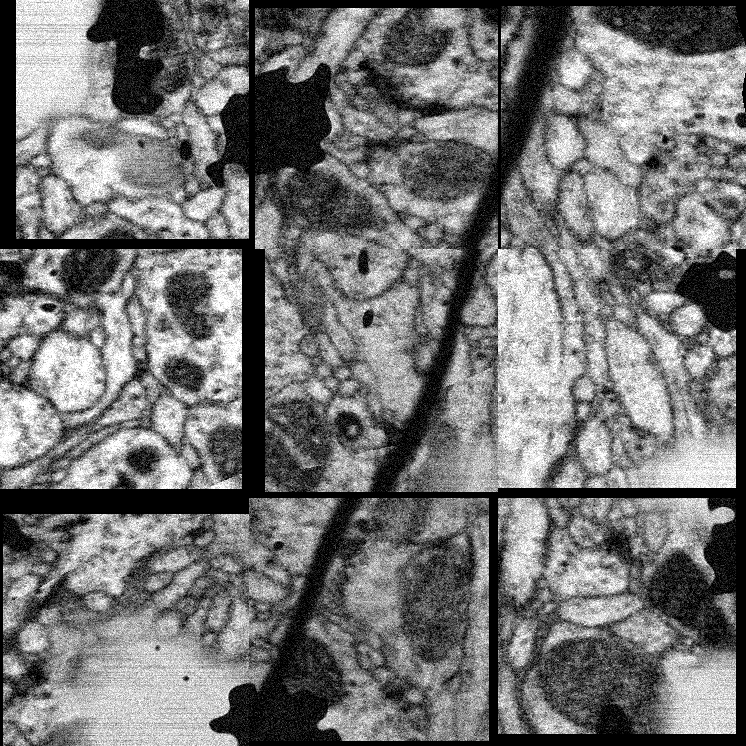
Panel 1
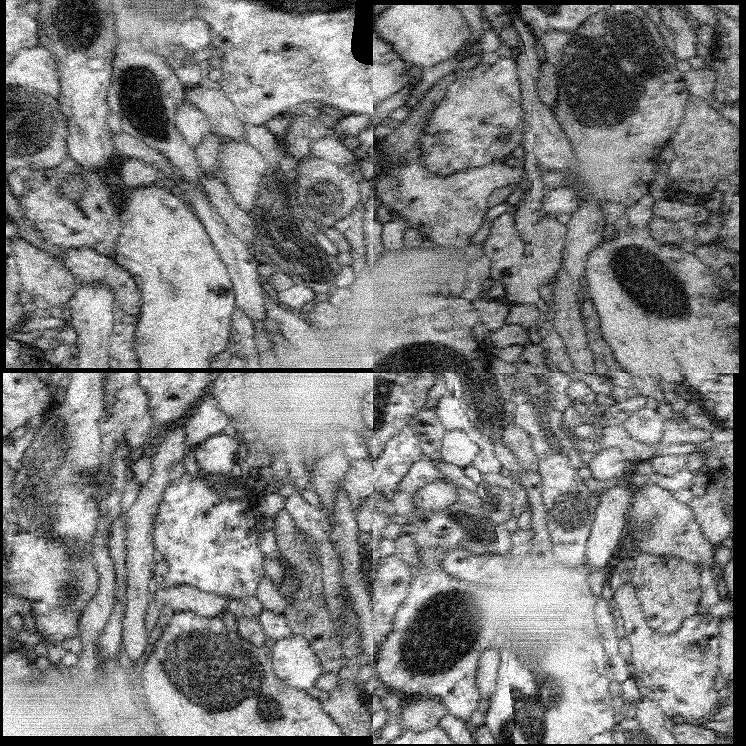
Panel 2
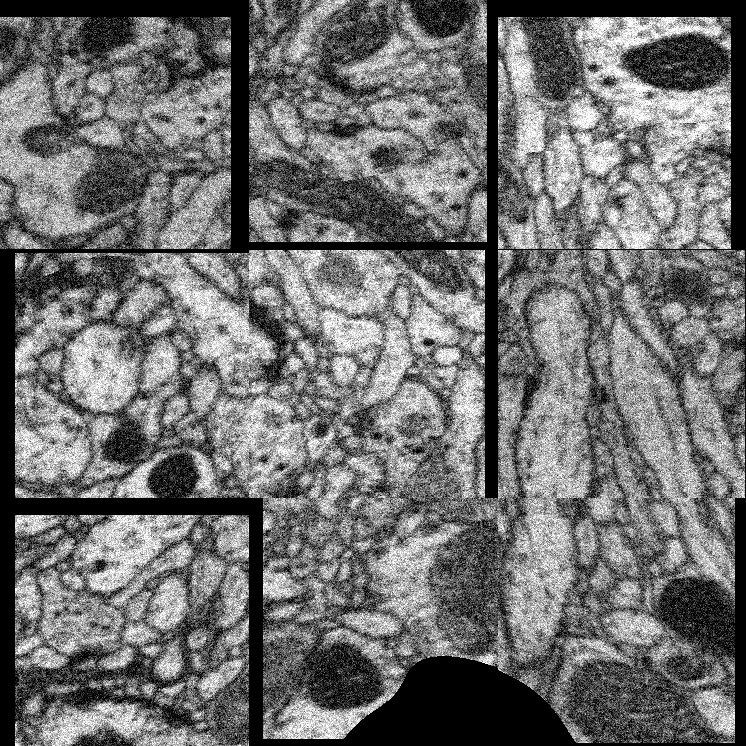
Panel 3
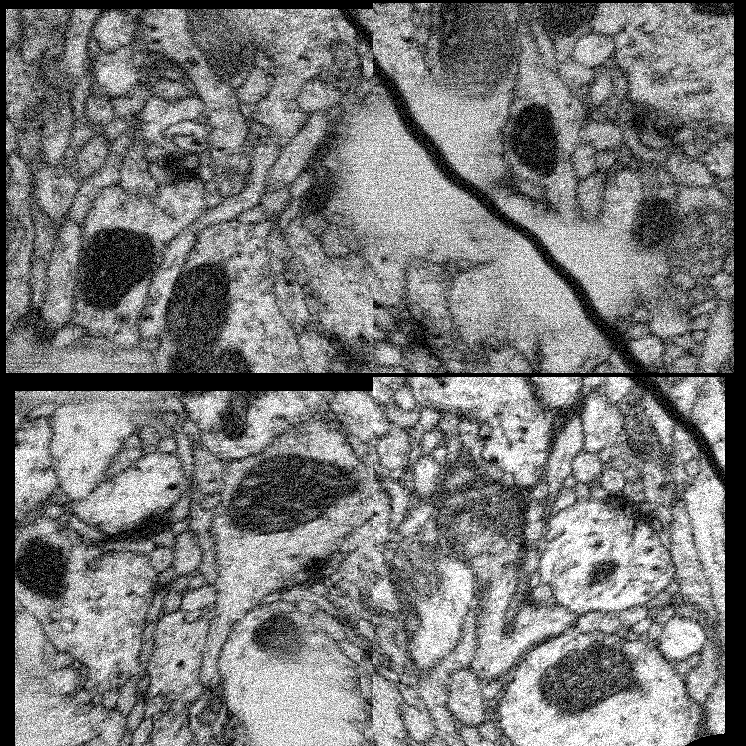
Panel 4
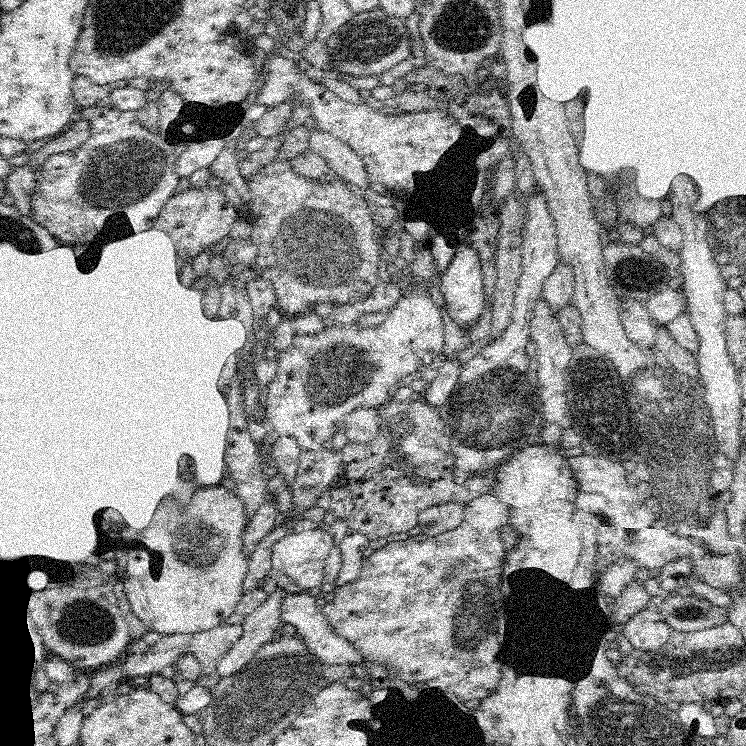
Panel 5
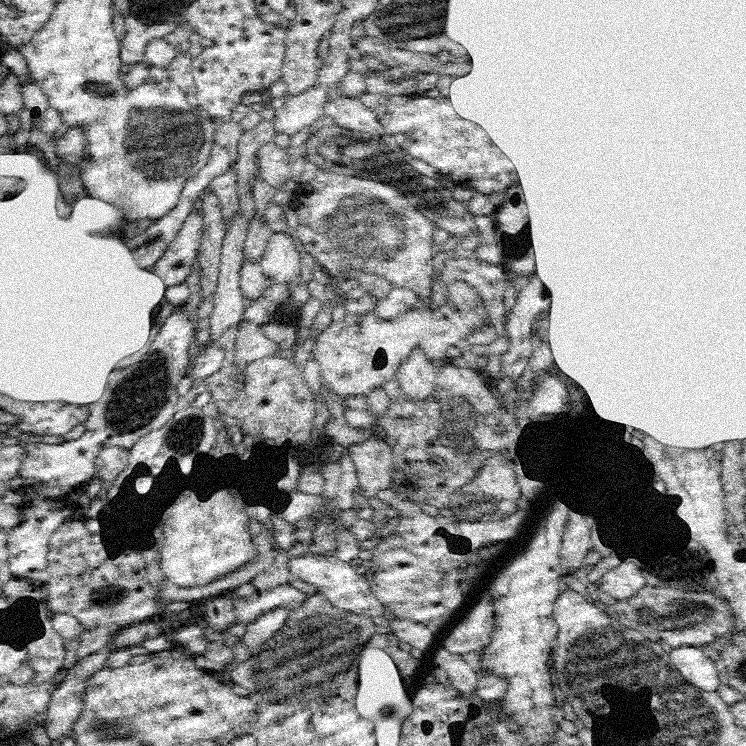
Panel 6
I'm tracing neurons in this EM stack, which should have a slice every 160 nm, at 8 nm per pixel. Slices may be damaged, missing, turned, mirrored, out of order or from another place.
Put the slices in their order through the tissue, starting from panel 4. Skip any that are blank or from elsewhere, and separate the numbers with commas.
4, 2, 1, 3, 6, 5

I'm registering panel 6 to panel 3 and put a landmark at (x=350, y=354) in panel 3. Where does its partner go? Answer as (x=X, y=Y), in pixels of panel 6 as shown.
(x=383, y=312)

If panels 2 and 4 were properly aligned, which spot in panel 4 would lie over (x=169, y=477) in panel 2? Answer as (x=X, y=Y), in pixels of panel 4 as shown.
(x=556, y=511)

